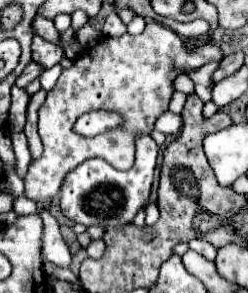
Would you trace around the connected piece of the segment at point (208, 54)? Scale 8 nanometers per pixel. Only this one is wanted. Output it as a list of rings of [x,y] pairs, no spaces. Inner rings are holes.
[[[148,21],[140,35],[126,33],[122,37],[104,37],[92,49],[84,49],[80,57],[76,57],[74,65],[62,71],[62,77],[59,77],[40,107],[38,131],[44,143],[44,153],[28,167],[24,177],[24,195],[36,201],[36,205],[44,199],[52,201],[52,197],[60,191],[64,177],[90,157],[102,157],[116,169],[130,169],[134,165],[136,137],[150,135],[154,121],[168,111],[168,103],[174,93],[174,79],[182,73],[196,71],[206,63],[220,63],[222,59],[224,53],[216,43],[206,43],[192,53],[184,51],[184,41],[180,35],[156,21]],[[96,109],[116,111],[122,115],[124,123],[96,137],[78,135],[74,131],[76,119],[82,113]]]

